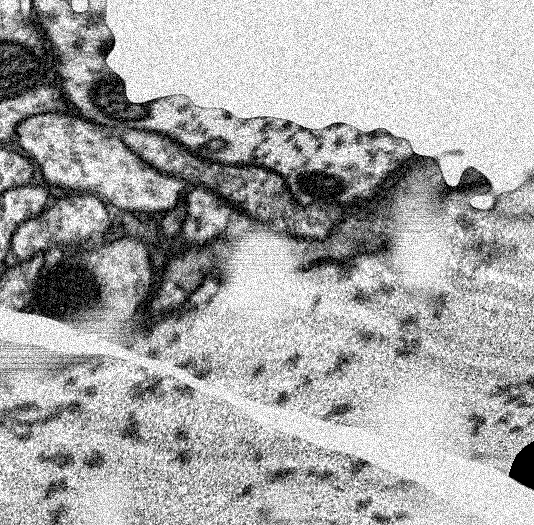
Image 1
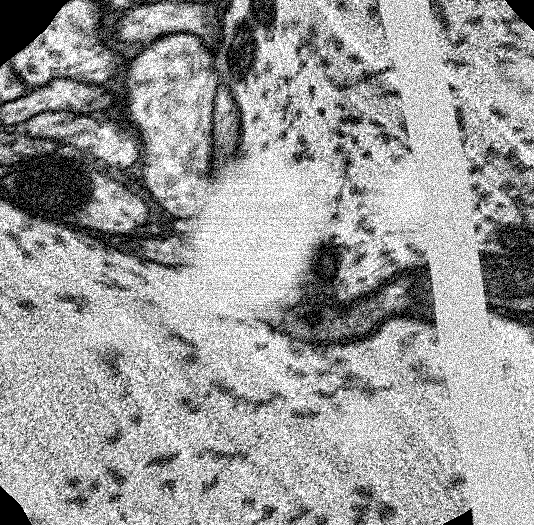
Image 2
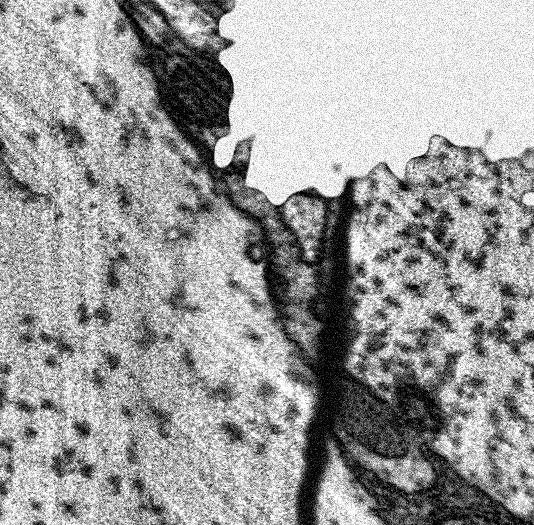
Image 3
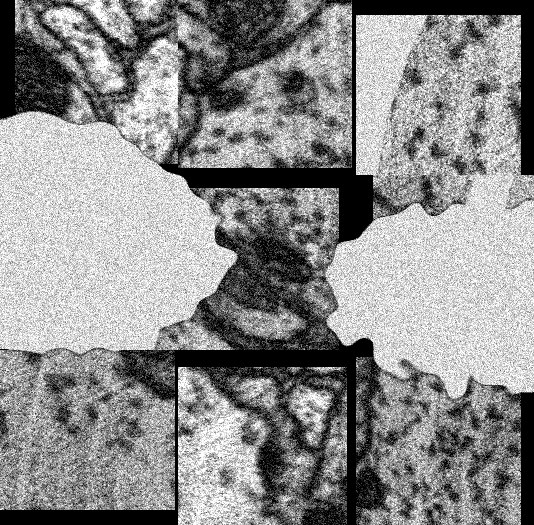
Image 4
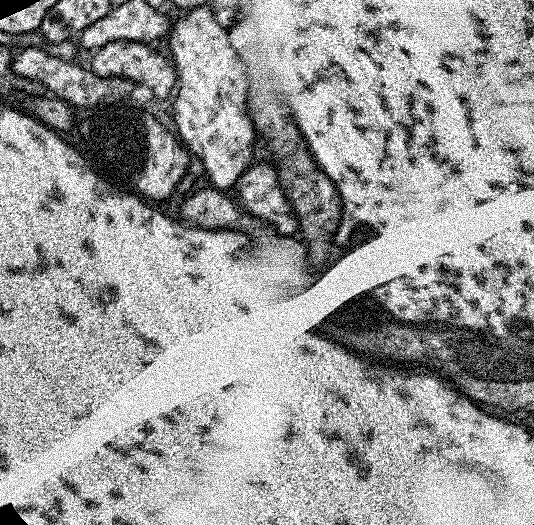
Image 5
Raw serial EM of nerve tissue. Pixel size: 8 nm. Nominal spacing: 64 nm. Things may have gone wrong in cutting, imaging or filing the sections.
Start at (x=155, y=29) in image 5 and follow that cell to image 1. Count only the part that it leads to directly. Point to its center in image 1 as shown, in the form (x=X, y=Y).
(x=13, y=205)

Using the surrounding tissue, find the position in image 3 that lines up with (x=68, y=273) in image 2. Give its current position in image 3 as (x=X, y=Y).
(x=142, y=167)

